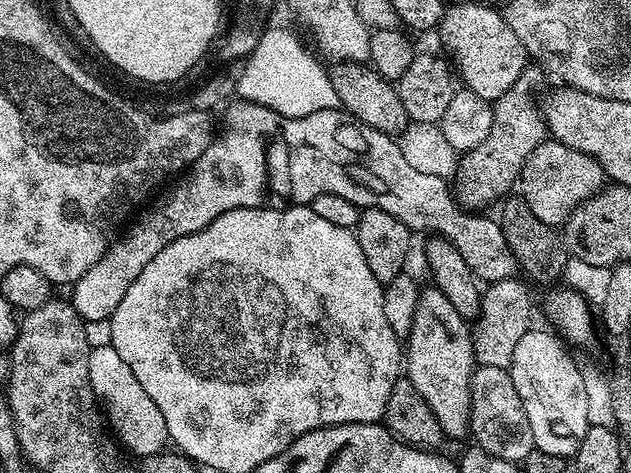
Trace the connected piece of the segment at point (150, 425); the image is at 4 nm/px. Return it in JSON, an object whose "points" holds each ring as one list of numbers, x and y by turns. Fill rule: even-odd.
{"points":[[114,347,90,348,88,377,92,381,94,395,108,420,109,430,127,452,130,450,132,454,138,455,137,457,145,457,159,455,161,451,167,450,170,434,168,425,164,425,164,413,160,413,156,401,148,397,147,391,132,374,132,368,120,358,120,353,116,353]]}

